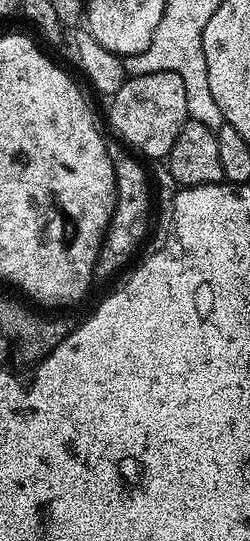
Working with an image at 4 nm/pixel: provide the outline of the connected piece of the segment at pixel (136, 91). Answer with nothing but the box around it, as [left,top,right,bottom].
[108,72,189,157]

